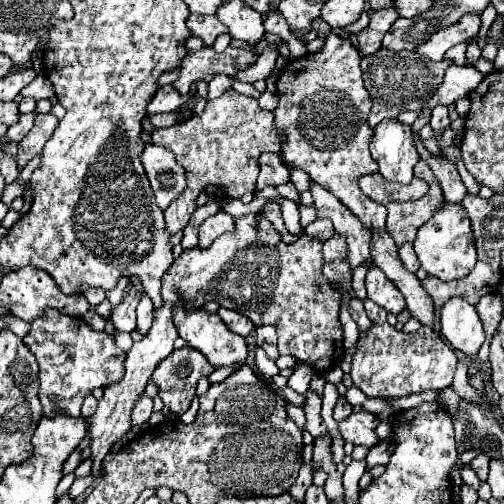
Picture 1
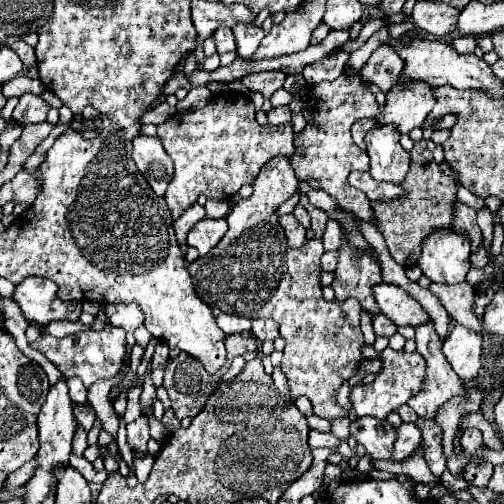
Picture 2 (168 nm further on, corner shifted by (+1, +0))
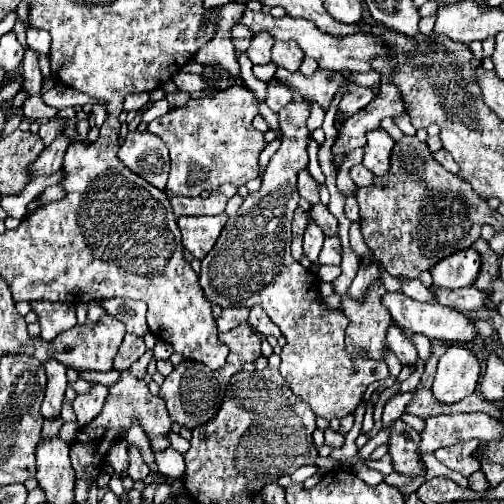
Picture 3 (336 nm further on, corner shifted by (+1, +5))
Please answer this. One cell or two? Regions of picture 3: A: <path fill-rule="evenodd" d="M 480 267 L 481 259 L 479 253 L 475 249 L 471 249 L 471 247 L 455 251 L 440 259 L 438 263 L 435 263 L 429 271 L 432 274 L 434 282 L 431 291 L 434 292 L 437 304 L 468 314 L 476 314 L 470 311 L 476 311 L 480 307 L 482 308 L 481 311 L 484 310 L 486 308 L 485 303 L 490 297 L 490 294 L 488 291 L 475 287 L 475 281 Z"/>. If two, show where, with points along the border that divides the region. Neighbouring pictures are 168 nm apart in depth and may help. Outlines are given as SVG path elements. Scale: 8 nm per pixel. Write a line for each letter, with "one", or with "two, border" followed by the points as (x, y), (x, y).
A: two, border (474, 284), (457, 288), (433, 286)

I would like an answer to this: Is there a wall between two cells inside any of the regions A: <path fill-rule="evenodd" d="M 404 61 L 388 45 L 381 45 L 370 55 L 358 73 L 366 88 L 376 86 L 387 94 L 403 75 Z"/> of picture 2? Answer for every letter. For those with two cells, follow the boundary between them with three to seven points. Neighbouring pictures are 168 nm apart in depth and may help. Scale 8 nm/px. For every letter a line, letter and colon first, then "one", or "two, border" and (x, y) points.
A: one

